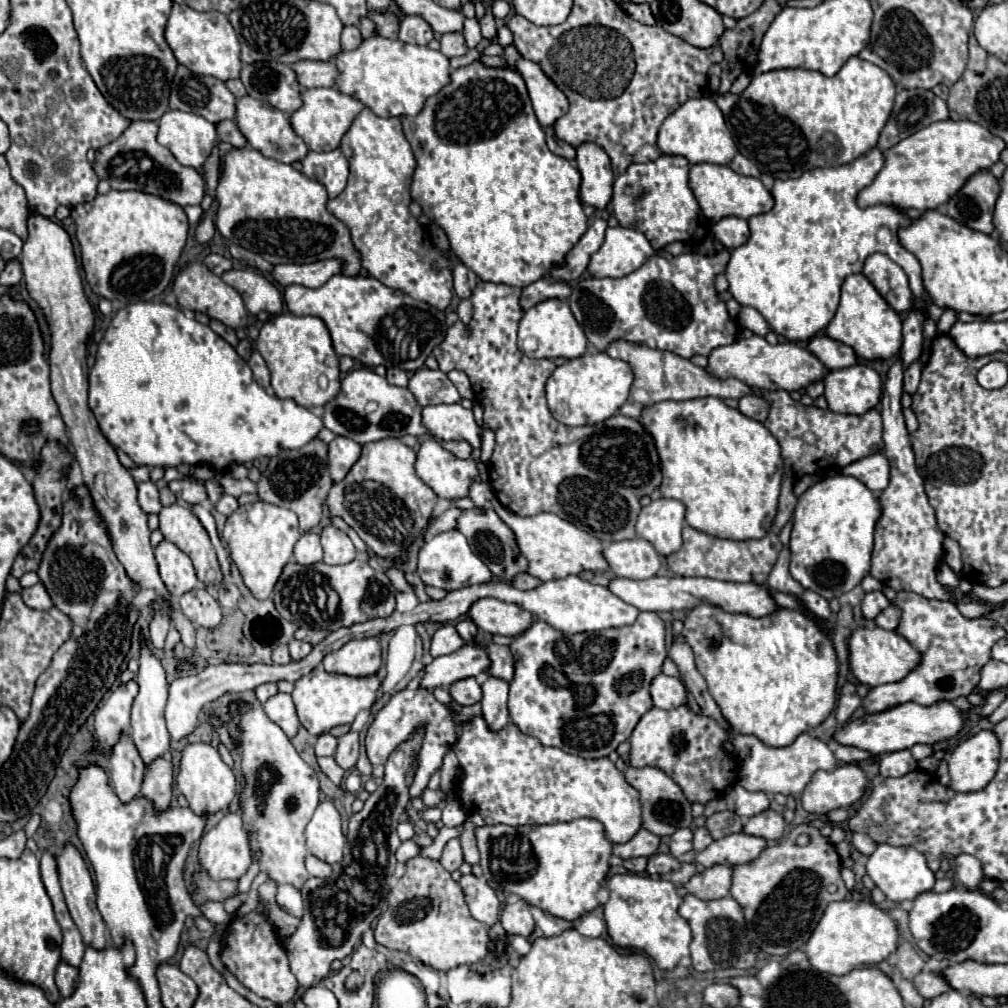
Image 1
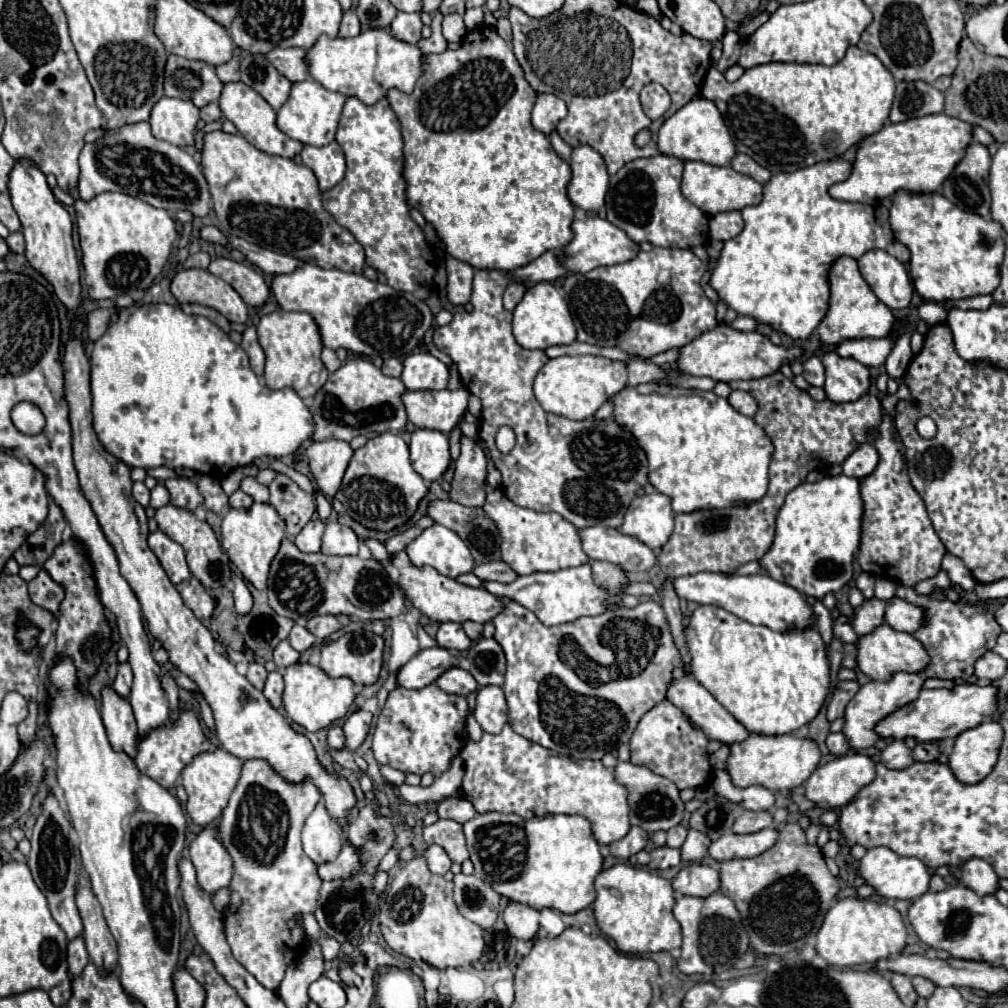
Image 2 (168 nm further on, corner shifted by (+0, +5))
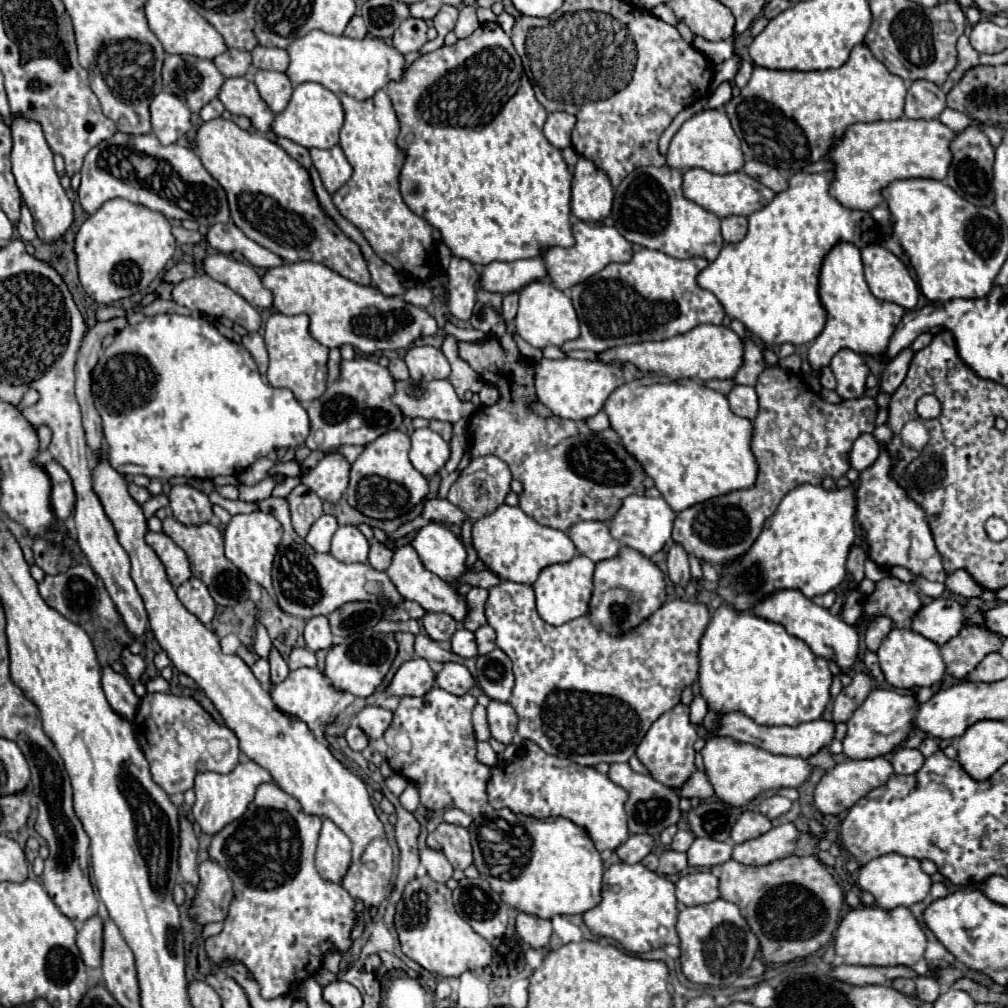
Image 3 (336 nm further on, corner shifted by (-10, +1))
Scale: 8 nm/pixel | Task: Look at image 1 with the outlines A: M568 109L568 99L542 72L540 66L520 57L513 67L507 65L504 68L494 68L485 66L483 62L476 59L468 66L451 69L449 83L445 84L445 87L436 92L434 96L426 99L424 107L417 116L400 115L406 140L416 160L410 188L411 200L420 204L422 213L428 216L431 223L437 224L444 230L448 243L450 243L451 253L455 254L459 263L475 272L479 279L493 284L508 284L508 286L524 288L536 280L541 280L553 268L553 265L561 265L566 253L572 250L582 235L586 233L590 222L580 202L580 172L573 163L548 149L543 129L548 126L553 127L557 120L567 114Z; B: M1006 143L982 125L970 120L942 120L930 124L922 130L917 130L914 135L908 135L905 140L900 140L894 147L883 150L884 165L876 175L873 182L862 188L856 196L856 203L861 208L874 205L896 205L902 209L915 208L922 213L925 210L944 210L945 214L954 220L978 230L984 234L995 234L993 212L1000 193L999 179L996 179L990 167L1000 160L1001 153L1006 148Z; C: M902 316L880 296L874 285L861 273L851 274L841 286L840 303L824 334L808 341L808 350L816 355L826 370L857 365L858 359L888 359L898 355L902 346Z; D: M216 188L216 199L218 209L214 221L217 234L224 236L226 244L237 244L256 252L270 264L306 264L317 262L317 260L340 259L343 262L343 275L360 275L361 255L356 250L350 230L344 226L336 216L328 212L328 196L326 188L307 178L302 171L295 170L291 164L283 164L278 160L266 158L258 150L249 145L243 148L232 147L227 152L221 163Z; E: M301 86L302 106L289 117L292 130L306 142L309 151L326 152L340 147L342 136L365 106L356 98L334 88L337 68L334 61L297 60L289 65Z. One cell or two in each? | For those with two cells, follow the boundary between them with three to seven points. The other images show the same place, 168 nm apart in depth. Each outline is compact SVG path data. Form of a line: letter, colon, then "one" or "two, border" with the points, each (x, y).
A: two, border (512, 67), (519, 73), (526, 86), (537, 123), (542, 128)
B: two, border (989, 169), (981, 168), (977, 170), (947, 200), (943, 208)
C: two, border (824, 334), (848, 345), (859, 358)
D: one
E: two, border (333, 87), (320, 86), (301, 89)

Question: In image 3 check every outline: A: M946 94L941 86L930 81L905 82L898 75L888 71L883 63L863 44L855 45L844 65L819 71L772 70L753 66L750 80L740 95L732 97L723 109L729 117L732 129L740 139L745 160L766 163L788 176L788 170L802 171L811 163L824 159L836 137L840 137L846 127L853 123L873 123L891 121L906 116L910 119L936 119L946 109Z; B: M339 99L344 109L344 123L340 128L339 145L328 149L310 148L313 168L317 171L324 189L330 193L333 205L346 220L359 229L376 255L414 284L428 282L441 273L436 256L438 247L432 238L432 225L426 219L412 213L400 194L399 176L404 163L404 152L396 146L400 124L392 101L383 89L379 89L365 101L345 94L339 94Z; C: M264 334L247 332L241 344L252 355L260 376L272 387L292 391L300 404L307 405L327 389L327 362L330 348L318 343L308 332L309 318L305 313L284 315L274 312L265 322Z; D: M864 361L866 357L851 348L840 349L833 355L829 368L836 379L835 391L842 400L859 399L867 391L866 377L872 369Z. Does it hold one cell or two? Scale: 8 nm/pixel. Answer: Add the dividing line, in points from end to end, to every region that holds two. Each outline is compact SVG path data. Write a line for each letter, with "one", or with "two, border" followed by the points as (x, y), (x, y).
A: two, border (908, 83), (904, 97), (905, 115)
B: two, border (339, 143), (345, 158), (351, 166), (352, 172), (331, 196)
C: two, border (263, 336), (268, 356), (265, 378)
D: one

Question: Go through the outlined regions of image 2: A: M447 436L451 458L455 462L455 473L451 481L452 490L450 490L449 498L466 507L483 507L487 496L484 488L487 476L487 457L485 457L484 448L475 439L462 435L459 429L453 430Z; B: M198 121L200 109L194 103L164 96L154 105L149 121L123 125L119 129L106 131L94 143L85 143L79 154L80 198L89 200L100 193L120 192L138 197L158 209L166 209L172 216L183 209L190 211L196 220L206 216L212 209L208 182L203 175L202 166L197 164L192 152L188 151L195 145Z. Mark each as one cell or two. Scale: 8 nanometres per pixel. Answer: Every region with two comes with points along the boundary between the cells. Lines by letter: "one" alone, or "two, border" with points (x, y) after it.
A: two, border (461, 434), (458, 439), (459, 456), (456, 462)
B: two, border (149, 121), (150, 130), (157, 138), (188, 149)

